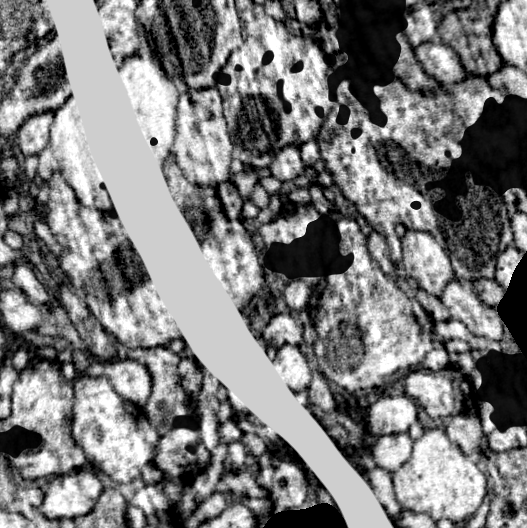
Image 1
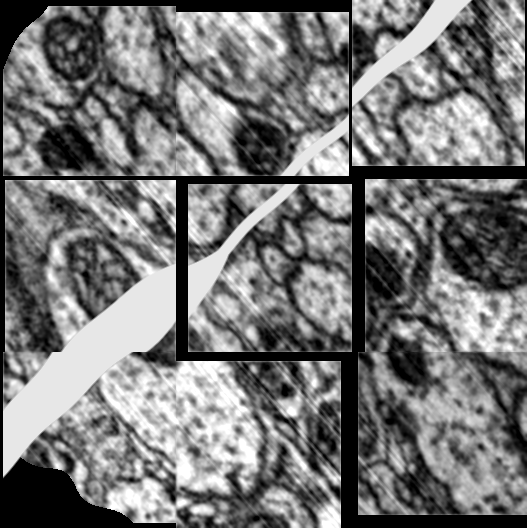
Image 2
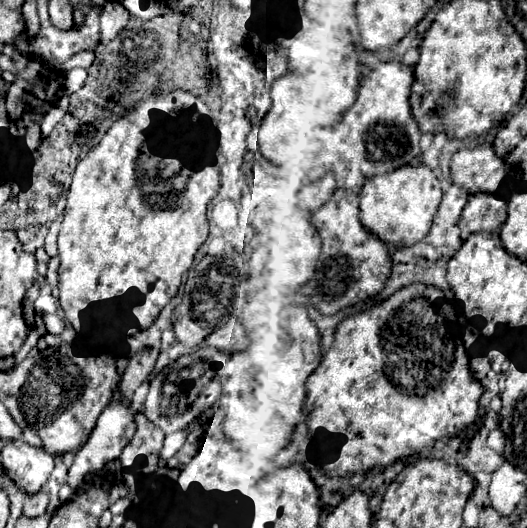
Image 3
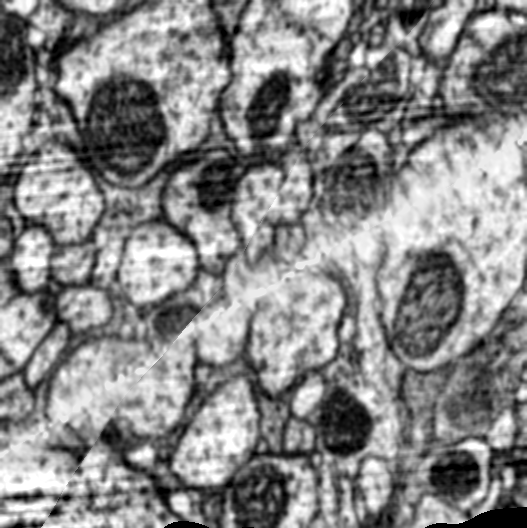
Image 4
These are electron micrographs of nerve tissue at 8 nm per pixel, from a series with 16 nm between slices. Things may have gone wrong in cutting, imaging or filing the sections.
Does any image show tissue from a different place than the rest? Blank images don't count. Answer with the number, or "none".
1

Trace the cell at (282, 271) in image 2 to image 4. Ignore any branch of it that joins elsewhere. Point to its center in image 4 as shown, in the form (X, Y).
(290, 237)

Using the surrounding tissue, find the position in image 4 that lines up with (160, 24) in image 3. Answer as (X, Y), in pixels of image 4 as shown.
(453, 434)

